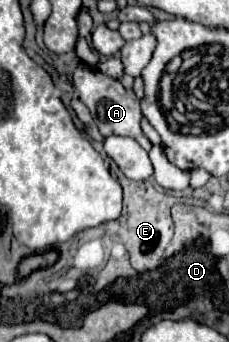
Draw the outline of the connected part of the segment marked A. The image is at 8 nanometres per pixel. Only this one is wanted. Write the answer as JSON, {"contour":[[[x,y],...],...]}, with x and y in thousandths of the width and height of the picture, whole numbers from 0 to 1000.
{"contour":[[[336,193],[328,216],[319,216],[319,251],[345,263],[354,298],[389,316],[406,357],[424,363],[432,386],[459,404],[485,392],[563,398],[563,404],[590,404],[624,439],[659,439],[659,415],[633,404],[633,392],[616,386],[616,368],[607,368],[616,316],[607,316],[607,287],[581,275],[581,263],[546,263],[520,234],[459,222],[450,211],[432,211],[415,199],[371,205],[362,193]]]}

